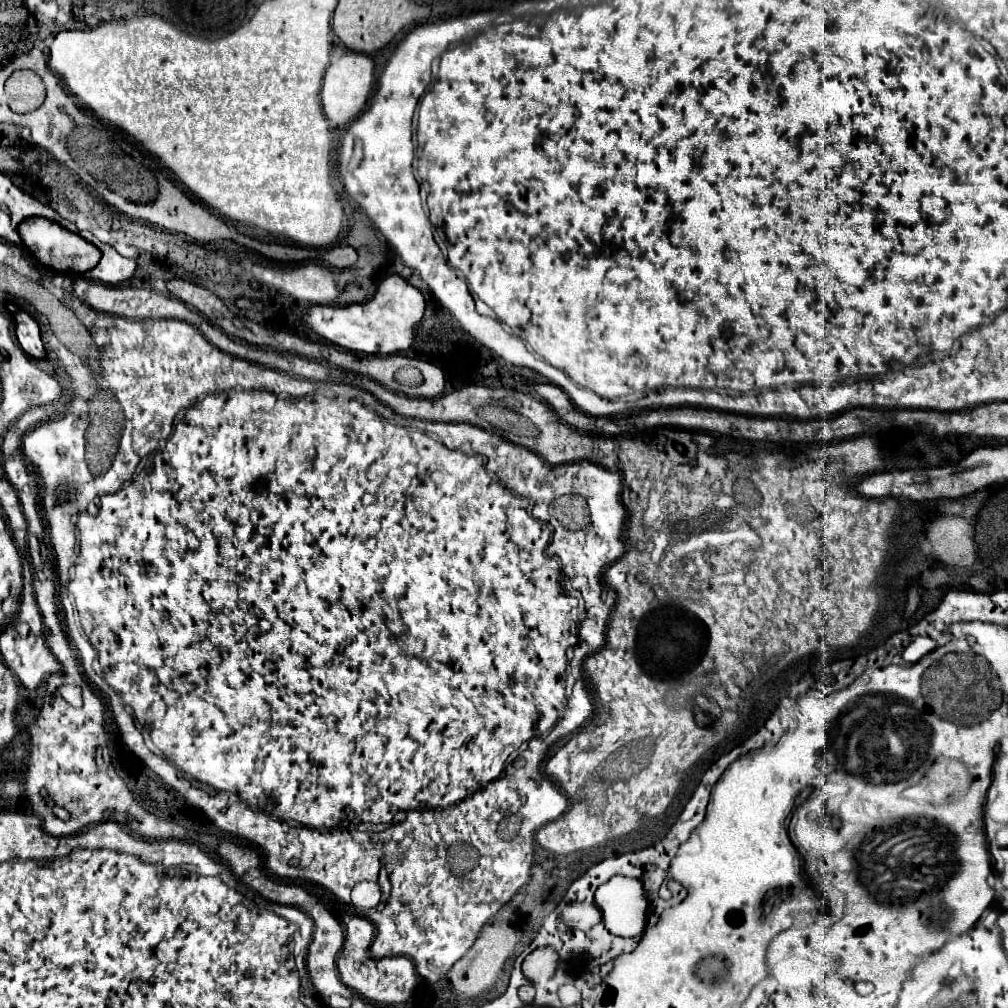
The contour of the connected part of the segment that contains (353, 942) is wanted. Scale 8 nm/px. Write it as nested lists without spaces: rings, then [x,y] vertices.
[[[353,917],[347,925],[347,935],[345,935],[345,945],[343,951],[337,959],[337,967],[341,973],[343,983],[359,993],[361,997],[369,1001],[377,1001],[383,1005],[399,1005],[405,1003],[415,987],[419,985],[419,975],[415,971],[415,965],[409,957],[383,957],[383,959],[373,959],[369,953],[369,947],[375,937],[375,925],[365,919],[365,917]]]

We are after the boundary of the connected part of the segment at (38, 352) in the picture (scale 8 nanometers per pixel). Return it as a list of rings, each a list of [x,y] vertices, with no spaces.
[[[19,311],[15,315],[15,333],[17,333],[19,345],[23,347],[23,351],[27,355],[31,355],[33,359],[43,359],[45,357],[45,347],[43,347],[43,341],[41,341],[39,325],[29,313]]]

